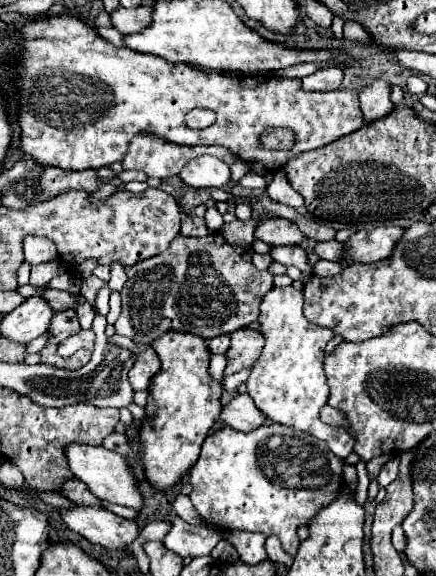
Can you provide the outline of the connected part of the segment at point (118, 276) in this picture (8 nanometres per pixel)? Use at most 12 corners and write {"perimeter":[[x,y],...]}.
{"perimeter":[[111,265],[111,291],[121,291],[125,279],[125,267]]}

